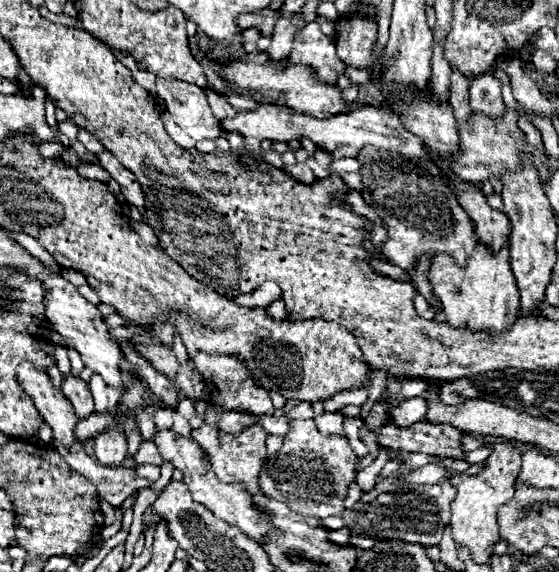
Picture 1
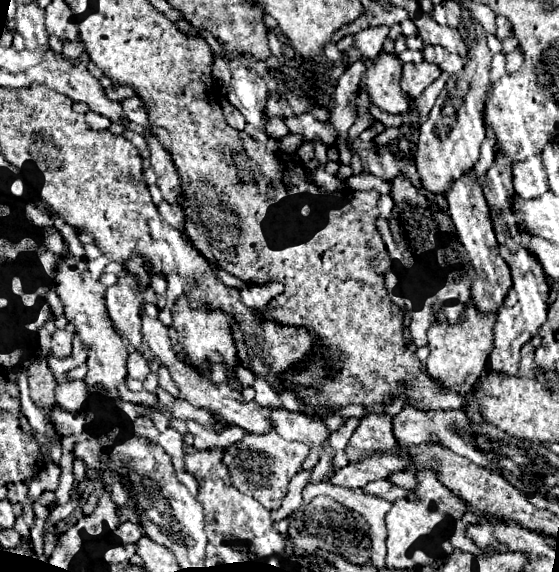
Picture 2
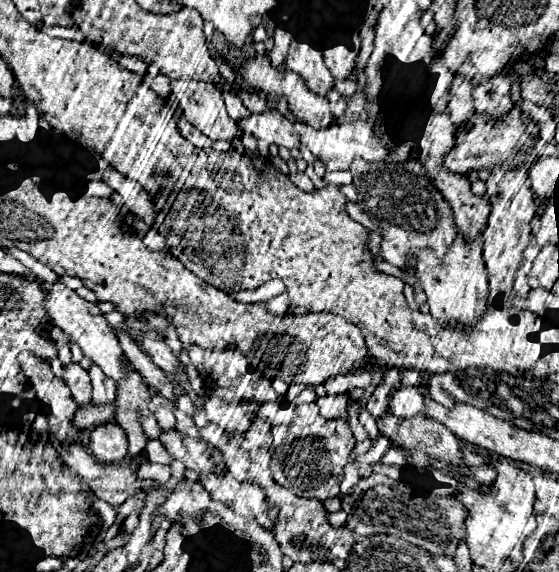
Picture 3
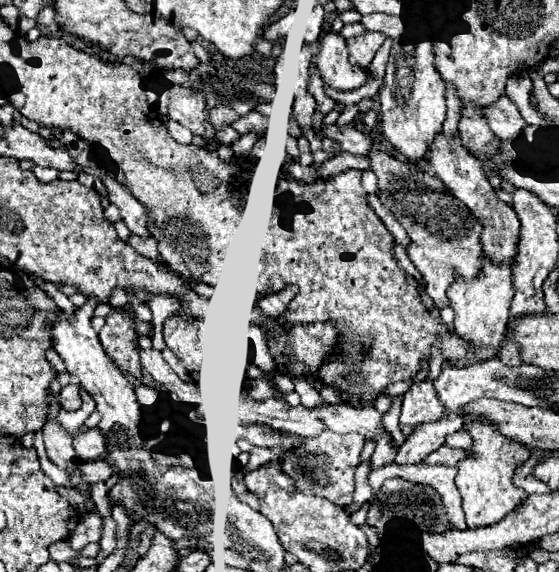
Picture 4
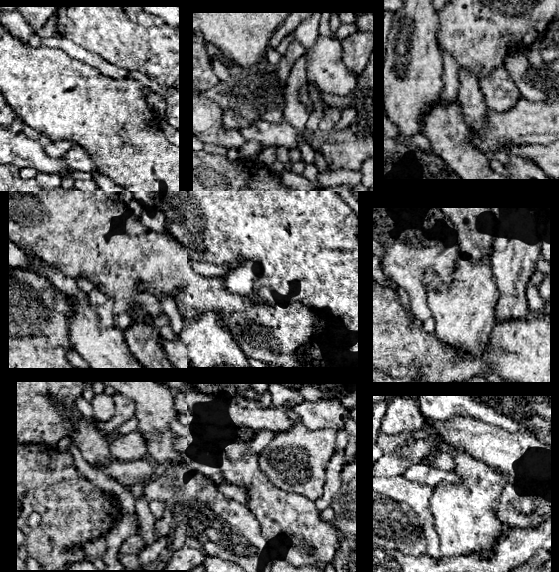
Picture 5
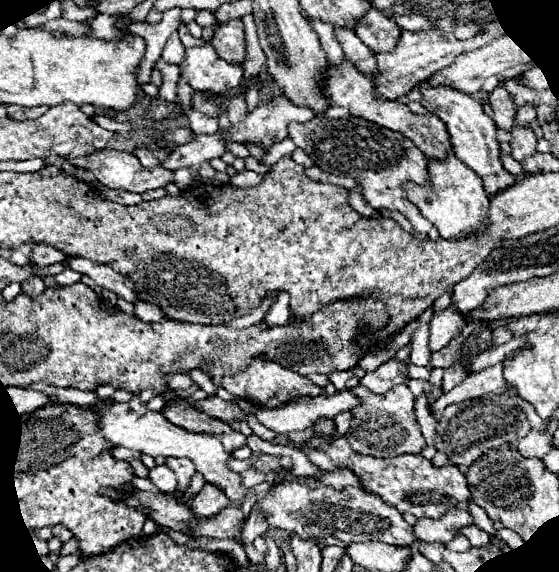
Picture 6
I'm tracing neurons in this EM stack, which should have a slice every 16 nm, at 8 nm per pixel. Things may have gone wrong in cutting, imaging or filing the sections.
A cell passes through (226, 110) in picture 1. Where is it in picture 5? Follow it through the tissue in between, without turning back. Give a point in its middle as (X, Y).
(234, 122)

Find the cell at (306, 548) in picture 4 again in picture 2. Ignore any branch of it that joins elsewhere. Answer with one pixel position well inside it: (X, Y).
(241, 530)

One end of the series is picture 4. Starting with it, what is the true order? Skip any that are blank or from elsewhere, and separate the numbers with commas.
4, 2, 5, 6, 3, 1

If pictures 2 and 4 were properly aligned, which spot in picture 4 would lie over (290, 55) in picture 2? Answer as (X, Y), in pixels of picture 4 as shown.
(220, 60)

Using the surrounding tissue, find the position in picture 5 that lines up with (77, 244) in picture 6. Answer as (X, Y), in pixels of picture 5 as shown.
(109, 163)

